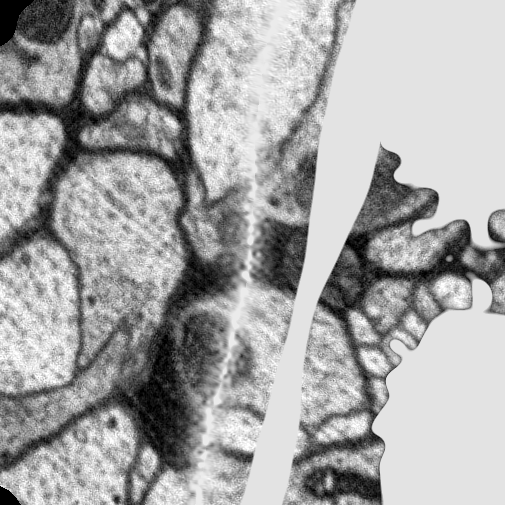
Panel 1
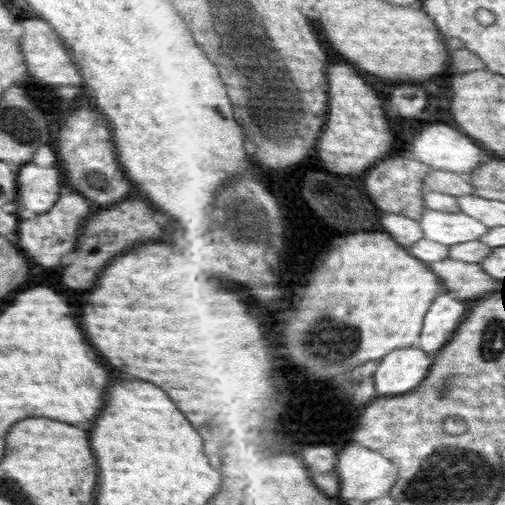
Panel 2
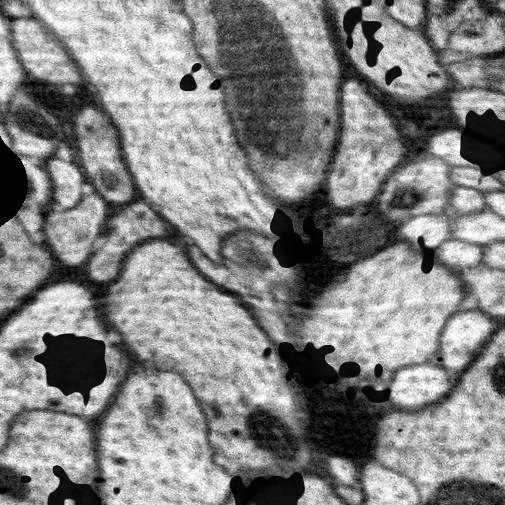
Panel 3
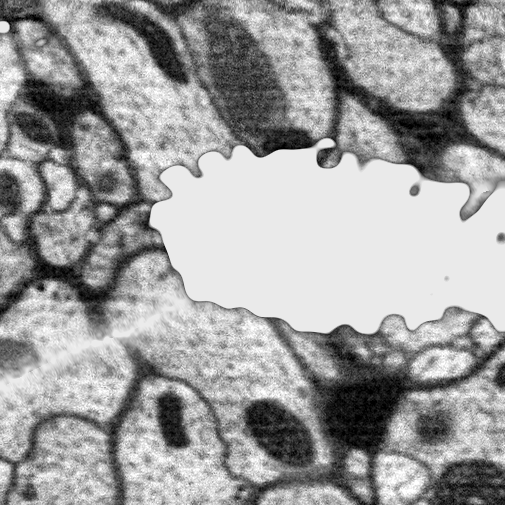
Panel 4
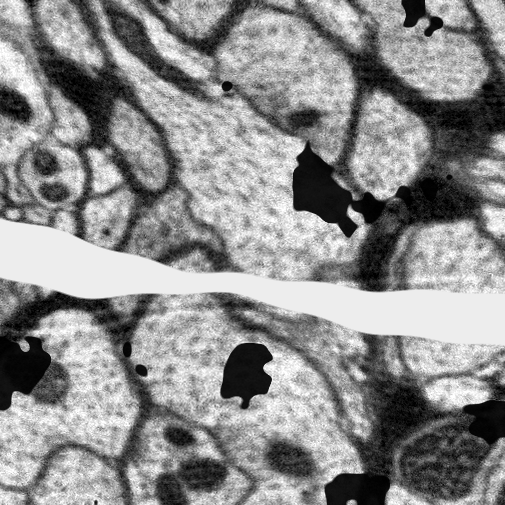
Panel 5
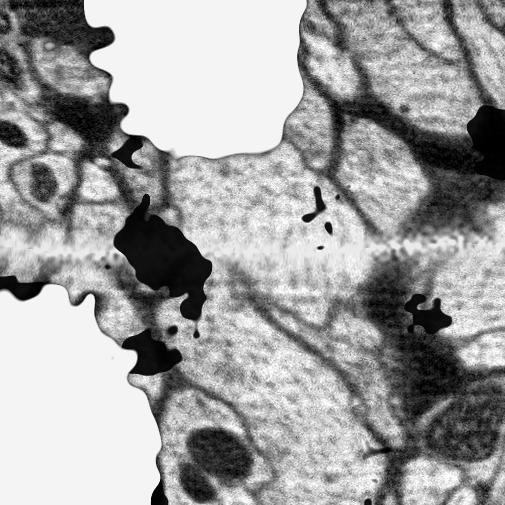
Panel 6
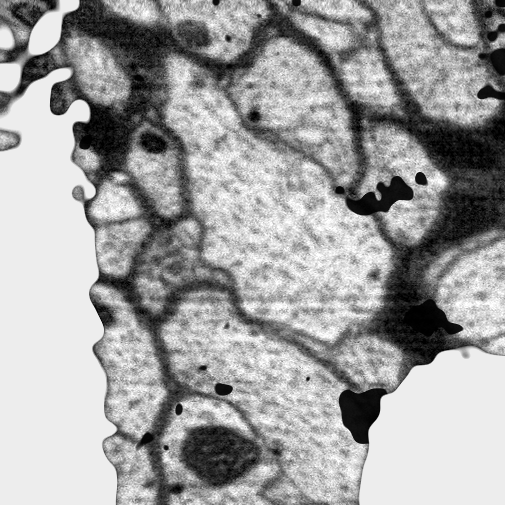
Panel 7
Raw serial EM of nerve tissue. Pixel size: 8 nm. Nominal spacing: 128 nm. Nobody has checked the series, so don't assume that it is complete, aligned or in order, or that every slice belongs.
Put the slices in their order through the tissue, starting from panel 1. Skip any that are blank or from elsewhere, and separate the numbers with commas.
1, 2, 3, 4, 5, 6, 7

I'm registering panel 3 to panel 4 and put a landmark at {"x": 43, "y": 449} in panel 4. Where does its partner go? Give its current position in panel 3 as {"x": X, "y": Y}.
{"x": 31, "y": 441}

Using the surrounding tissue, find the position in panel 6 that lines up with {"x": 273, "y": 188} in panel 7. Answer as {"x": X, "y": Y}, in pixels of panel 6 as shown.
{"x": 260, "y": 176}

